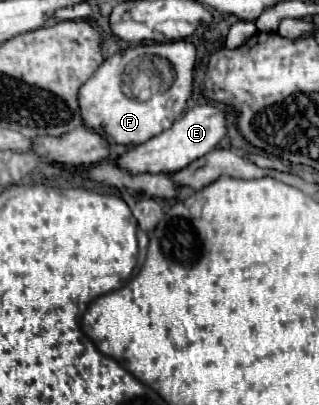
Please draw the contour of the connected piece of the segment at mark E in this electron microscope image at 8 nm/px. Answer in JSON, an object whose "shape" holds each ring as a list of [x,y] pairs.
{"shape":[[[210,104],[194,106],[178,122],[174,122],[174,126],[150,138],[148,142],[126,150],[114,162],[118,162],[122,170],[130,170],[130,174],[160,174],[160,172],[172,174],[186,168],[190,162],[198,160],[202,154],[208,154],[210,150],[214,150],[216,144],[224,138],[224,134],[226,134],[224,114],[218,108]]]}

